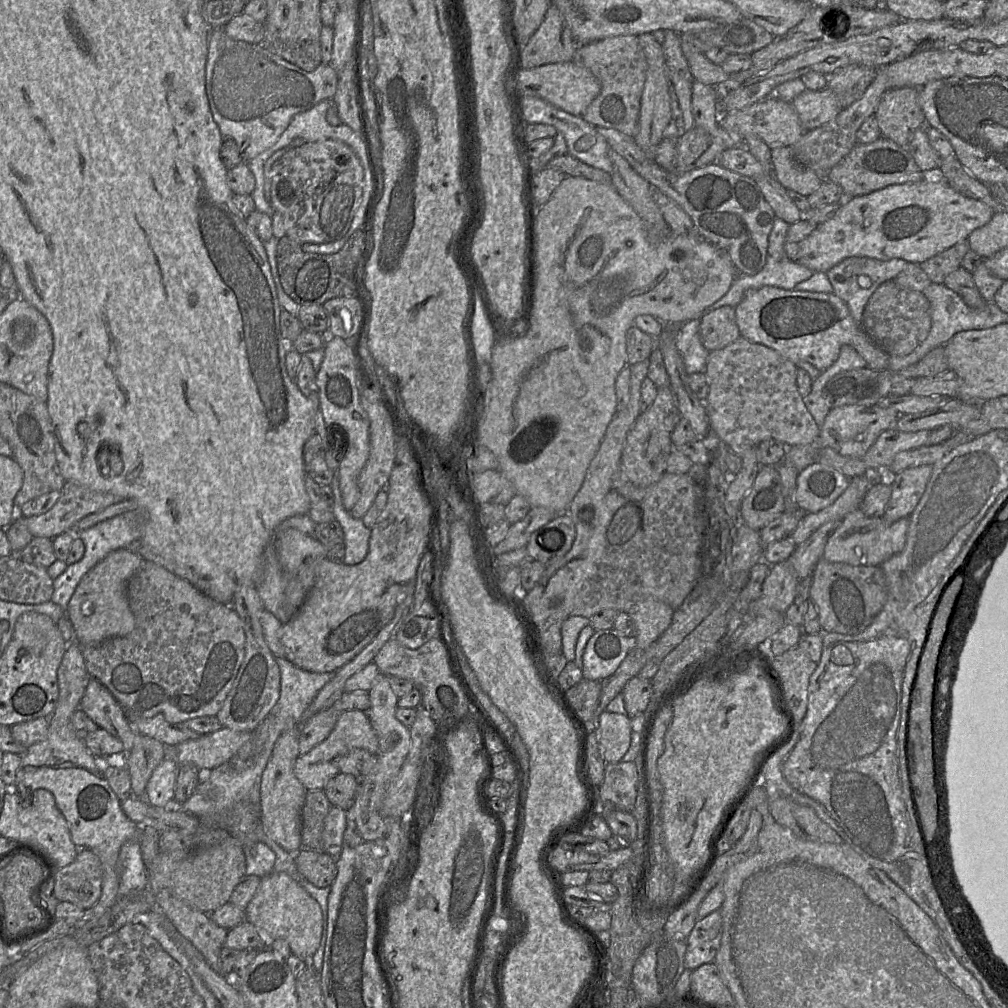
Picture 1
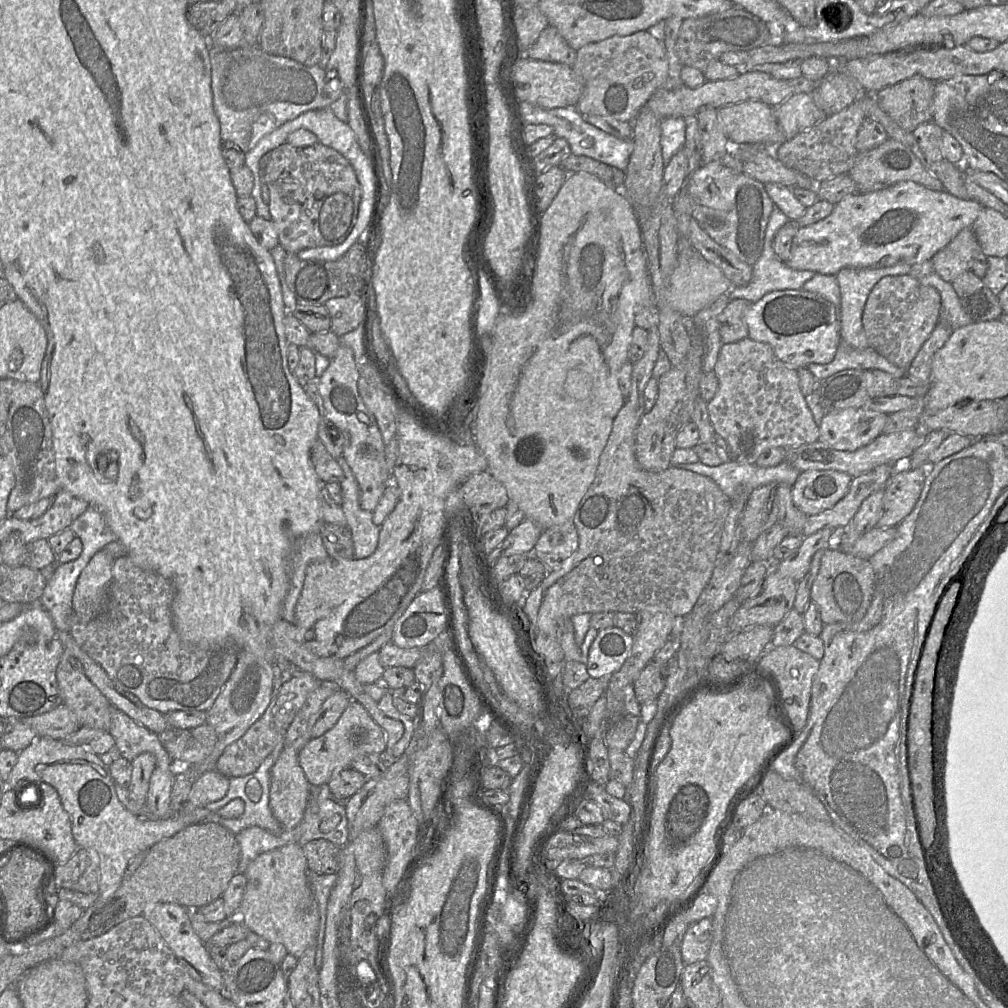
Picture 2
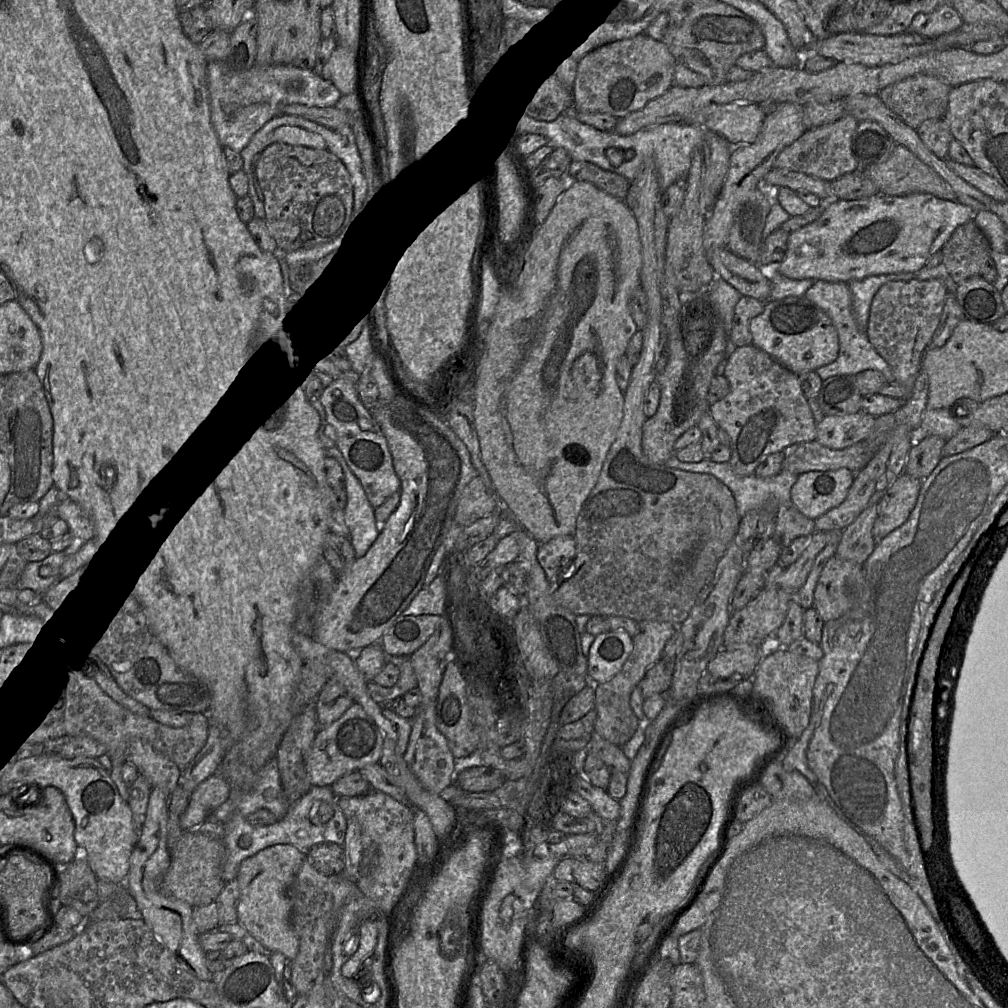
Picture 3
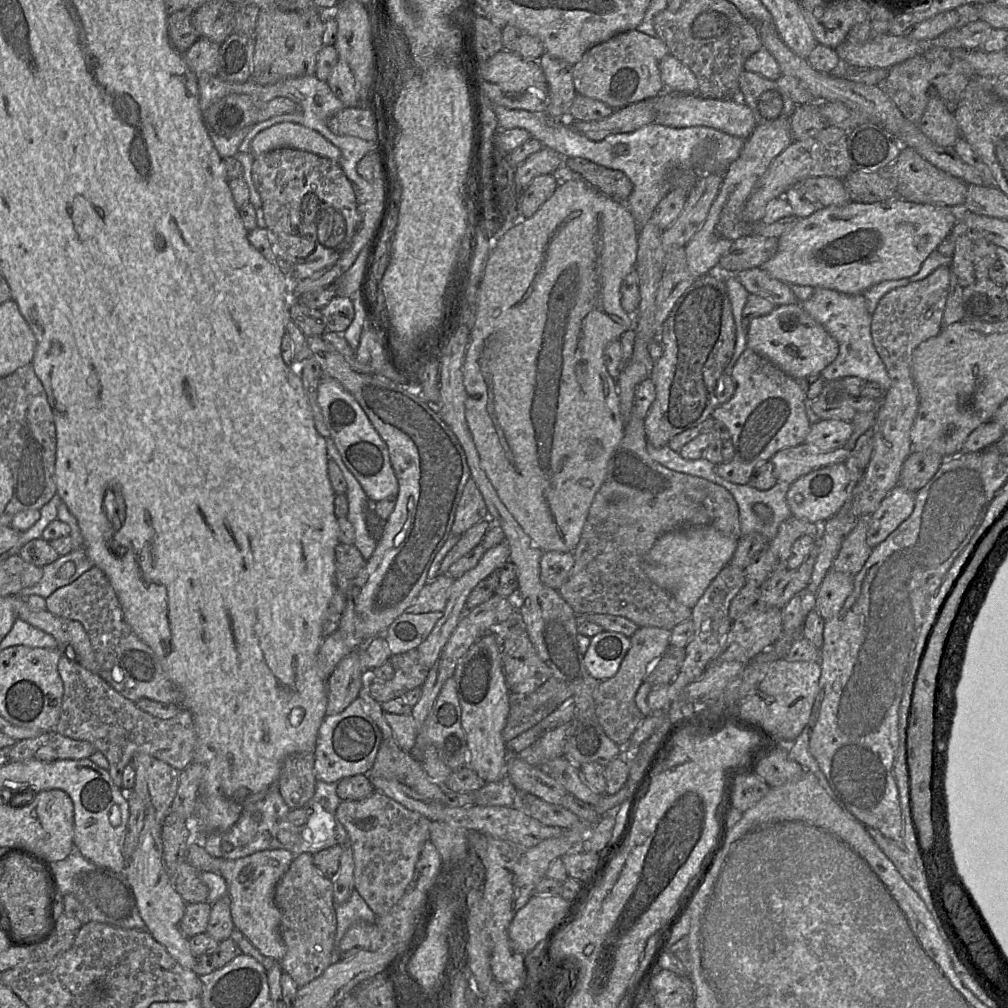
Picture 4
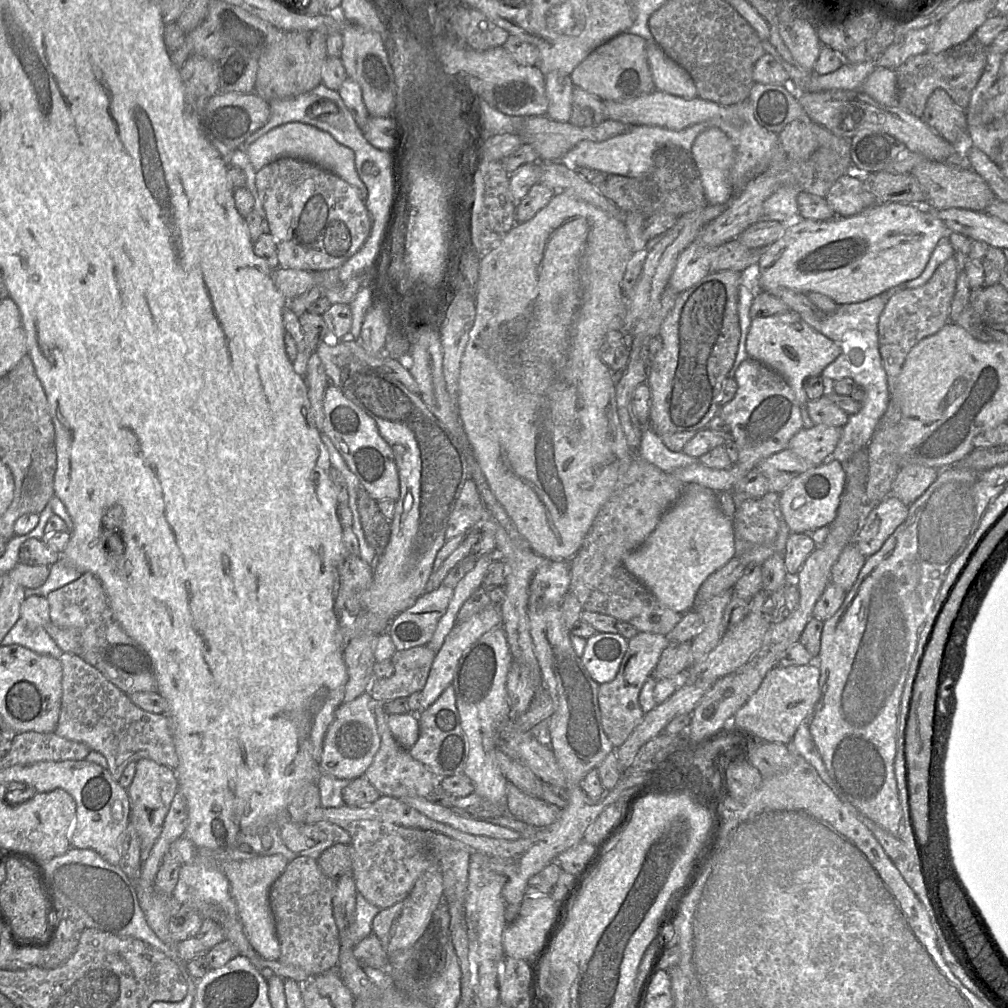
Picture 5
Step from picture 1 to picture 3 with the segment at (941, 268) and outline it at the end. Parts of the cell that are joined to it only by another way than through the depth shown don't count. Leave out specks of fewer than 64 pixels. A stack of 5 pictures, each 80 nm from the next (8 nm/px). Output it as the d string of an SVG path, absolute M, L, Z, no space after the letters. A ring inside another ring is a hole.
M973 221L958 226L941 249L941 264L946 268L951 279L957 284L972 276L980 276L980 269L990 258L991 248L984 233Z

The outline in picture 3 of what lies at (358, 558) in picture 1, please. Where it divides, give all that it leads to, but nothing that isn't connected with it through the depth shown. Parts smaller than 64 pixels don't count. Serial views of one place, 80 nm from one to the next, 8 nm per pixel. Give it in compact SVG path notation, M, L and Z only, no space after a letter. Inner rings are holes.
M337 447L326 449L326 456L338 461L345 475L347 504L344 509L345 523L350 531L350 541L354 547L356 559L365 556L378 538L383 525L378 524L375 514L360 481L348 467Z

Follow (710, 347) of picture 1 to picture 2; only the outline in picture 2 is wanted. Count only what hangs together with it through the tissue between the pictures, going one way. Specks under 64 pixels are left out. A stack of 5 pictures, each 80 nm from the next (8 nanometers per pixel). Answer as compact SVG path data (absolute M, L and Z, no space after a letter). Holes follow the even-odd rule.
M745 299L731 300L718 316L719 335L723 344L735 343L748 338L745 312L751 302Z

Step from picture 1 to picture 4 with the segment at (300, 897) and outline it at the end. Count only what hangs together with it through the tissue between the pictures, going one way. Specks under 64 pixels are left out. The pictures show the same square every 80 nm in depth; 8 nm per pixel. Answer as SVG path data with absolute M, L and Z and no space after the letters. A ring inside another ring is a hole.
M192 838L187 844L185 854L185 860L199 871L217 873L225 879L235 928L264 956L277 962L285 956L286 946L280 932L280 912L274 903L274 890L294 858L287 849L275 849L256 852L236 860L220 859L210 856Z

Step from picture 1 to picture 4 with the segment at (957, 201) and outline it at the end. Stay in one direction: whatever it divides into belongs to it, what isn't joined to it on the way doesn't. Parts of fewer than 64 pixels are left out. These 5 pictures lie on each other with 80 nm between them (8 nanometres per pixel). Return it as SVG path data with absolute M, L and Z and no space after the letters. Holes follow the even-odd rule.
M900 197L875 203L851 201L843 206L820 207L778 238L777 253L761 267L773 278L788 285L827 288L849 295L864 294L883 281L917 274L928 256L951 233L958 222L959 209L911 202Z

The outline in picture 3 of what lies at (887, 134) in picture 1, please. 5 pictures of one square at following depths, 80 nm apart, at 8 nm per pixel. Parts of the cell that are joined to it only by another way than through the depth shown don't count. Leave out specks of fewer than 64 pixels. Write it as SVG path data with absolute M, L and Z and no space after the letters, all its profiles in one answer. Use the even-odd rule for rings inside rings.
M916 74L881 89L877 94L881 101L912 129L917 129L929 119L943 119L947 112L951 86L933 76Z

